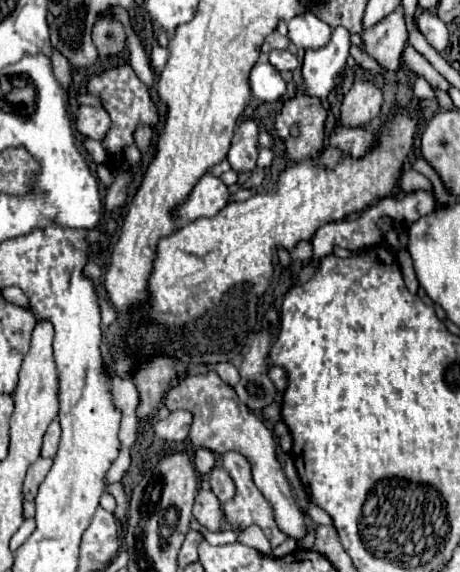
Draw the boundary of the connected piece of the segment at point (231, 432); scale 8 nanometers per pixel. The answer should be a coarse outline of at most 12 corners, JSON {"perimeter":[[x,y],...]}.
{"perimeter":[[209,369],[169,387],[165,407],[193,415],[189,439],[239,451],[275,521],[307,535],[277,437]]}

